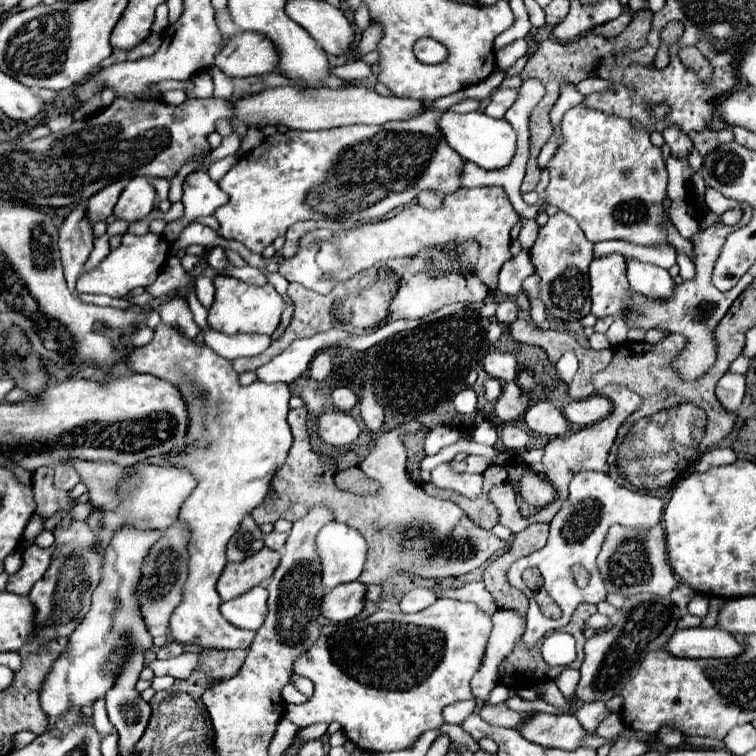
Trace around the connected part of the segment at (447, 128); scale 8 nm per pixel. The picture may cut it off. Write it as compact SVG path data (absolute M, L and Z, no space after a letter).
M444 112L440 116L440 128L442 134L446 134L448 144L466 160L478 164L484 170L498 170L510 164L510 160L516 154L516 130L506 122L498 118L490 118L484 112L468 112L468 114L456 114L456 112Z

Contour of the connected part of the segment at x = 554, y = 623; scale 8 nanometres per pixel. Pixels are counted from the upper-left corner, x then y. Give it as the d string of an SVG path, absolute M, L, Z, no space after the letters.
M530 594L530 608L528 608L528 626L526 626L526 632L524 632L524 636L522 636L522 640L524 640L524 644L528 646L528 648L532 648L540 638L544 638L548 632L552 632L552 630L558 630L558 628L562 628L562 626L566 626L568 622L566 620L570 620L570 616L574 614L574 610L570 610L570 608L564 608L564 616L560 618L560 620L552 620L552 618L546 618L542 612L540 612L540 608L538 608L538 604L536 604L536 600L534 600L534 596Z

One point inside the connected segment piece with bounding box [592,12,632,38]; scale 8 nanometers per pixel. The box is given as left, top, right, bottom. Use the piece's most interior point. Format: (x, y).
(611, 29)

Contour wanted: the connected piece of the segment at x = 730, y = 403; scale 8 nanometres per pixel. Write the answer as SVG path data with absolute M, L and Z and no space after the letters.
M726 372L718 386L716 386L716 396L720 400L720 404L726 408L726 410L736 410L740 404L742 404L742 398L744 398L744 392L746 392L746 380L742 374L732 374L732 372Z

